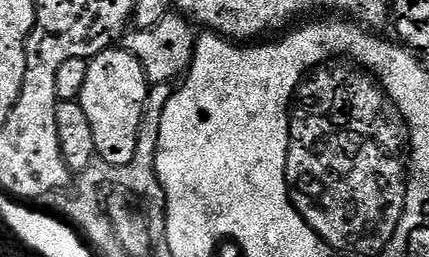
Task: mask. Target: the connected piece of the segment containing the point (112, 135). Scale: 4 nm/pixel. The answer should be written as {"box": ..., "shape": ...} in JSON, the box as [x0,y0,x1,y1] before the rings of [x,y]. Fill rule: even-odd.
{"box":[78,48,150,166],"shape":[[[109,48],[101,54],[92,55],[86,72],[86,84],[82,84],[78,101],[82,112],[86,112],[90,120],[96,156],[103,165],[125,166],[134,160],[149,89],[150,83],[142,64],[128,50]]]}

